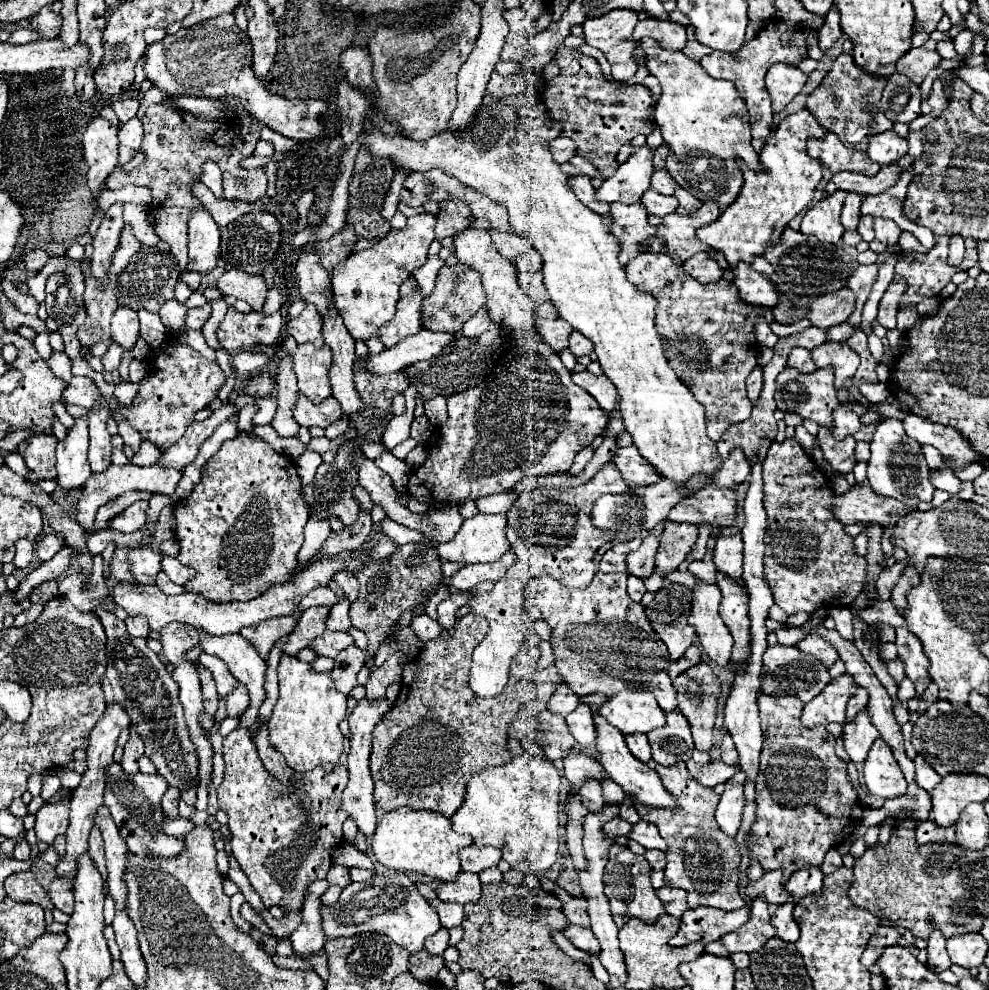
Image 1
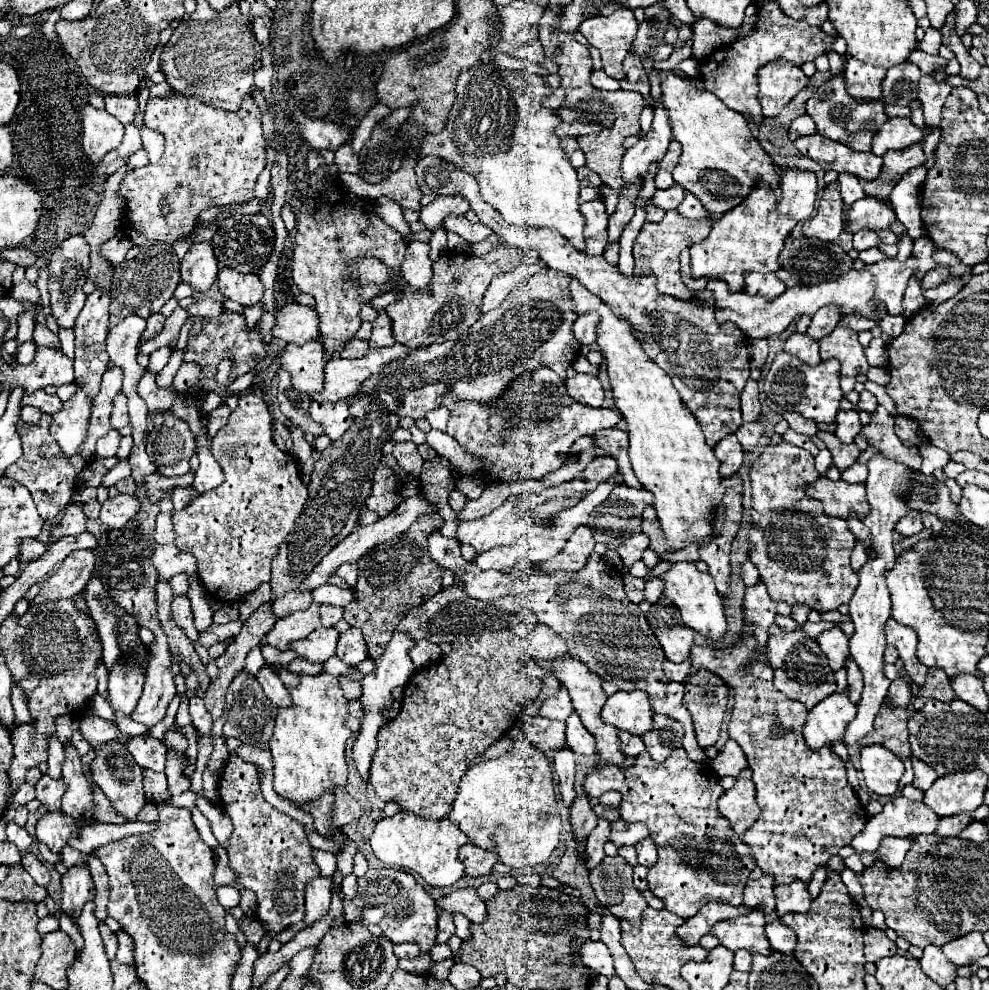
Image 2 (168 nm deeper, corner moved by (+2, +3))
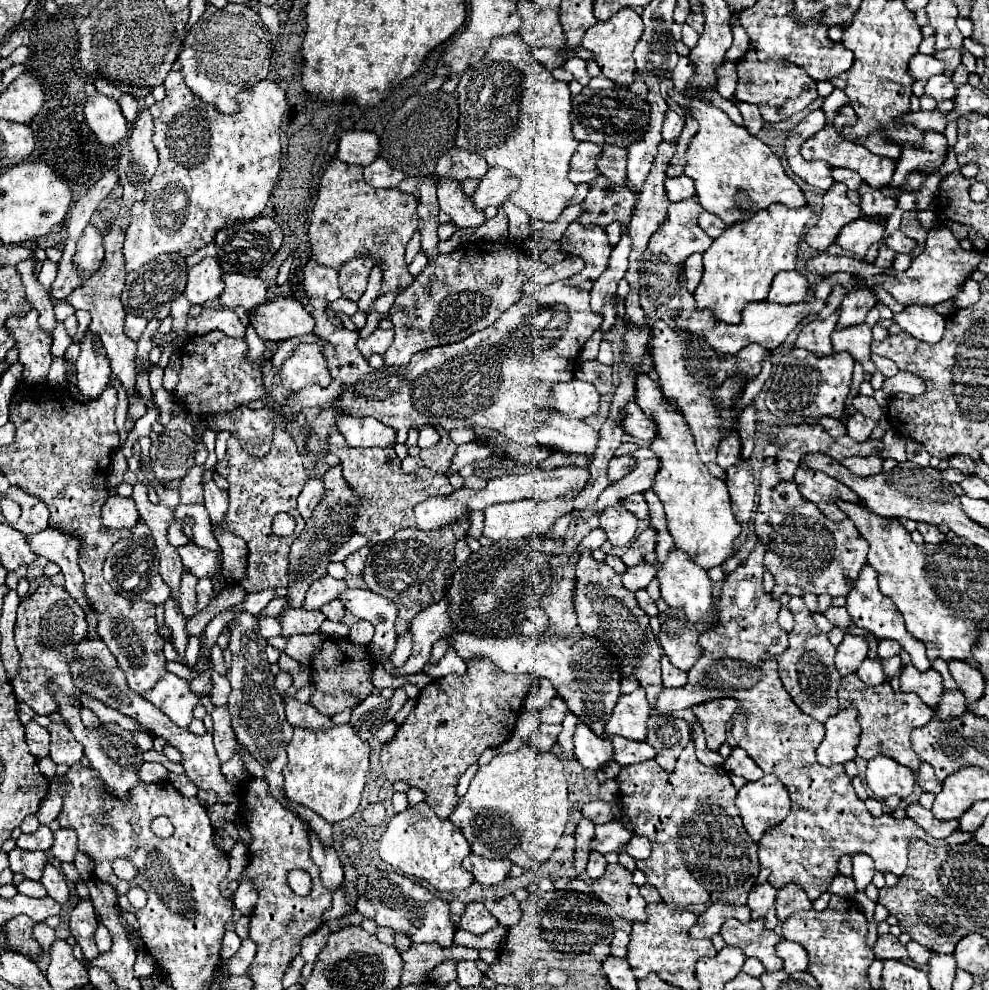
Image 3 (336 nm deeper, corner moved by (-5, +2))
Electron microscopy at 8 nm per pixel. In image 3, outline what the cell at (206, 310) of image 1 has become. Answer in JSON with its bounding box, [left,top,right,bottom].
[186,307,246,337]

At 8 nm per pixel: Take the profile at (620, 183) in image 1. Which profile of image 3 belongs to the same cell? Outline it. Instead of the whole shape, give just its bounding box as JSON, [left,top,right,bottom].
[662,109,684,137]

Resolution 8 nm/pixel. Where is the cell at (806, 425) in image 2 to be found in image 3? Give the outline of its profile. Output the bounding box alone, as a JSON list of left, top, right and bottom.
[816,419,846,437]

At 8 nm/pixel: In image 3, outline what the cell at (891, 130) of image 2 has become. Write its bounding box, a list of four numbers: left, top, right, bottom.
[896,111,946,133]

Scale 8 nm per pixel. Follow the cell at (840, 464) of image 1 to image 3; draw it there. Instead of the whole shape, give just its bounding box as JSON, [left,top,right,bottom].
[840,453,882,477]

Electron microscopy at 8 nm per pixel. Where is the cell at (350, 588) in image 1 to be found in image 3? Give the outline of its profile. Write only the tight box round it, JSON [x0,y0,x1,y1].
[344,547,370,575]

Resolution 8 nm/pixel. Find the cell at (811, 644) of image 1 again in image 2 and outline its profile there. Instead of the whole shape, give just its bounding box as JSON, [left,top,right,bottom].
[817,626,849,672]

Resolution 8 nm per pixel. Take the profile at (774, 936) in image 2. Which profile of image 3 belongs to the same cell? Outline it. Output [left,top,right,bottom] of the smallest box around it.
[776,939,808,973]

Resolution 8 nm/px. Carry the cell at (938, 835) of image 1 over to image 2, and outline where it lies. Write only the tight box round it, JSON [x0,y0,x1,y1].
[937,814,973,836]

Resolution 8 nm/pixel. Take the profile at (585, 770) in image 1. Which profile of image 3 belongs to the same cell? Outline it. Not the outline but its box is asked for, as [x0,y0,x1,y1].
[616,743,760,915]

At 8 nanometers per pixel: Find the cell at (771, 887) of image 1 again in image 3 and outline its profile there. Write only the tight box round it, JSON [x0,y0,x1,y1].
[748,883,778,929]

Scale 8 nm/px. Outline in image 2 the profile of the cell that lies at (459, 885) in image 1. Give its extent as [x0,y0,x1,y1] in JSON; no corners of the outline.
[437,888,487,924]

